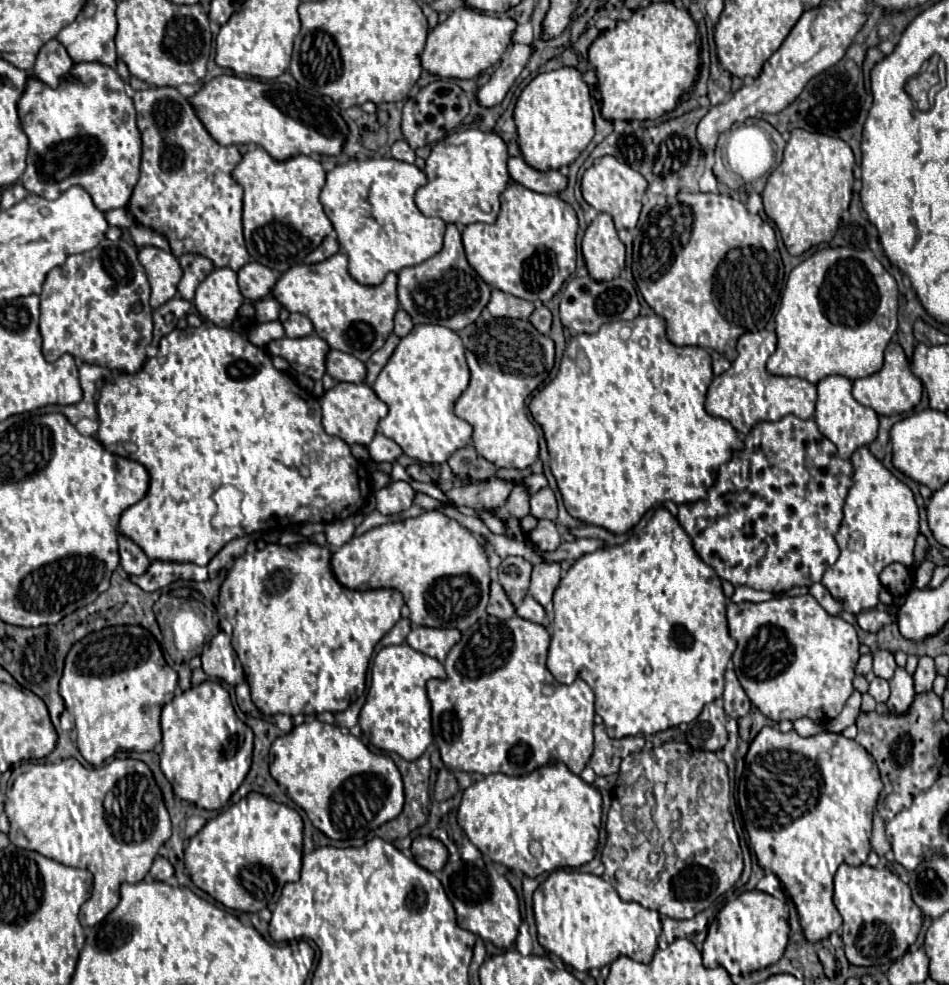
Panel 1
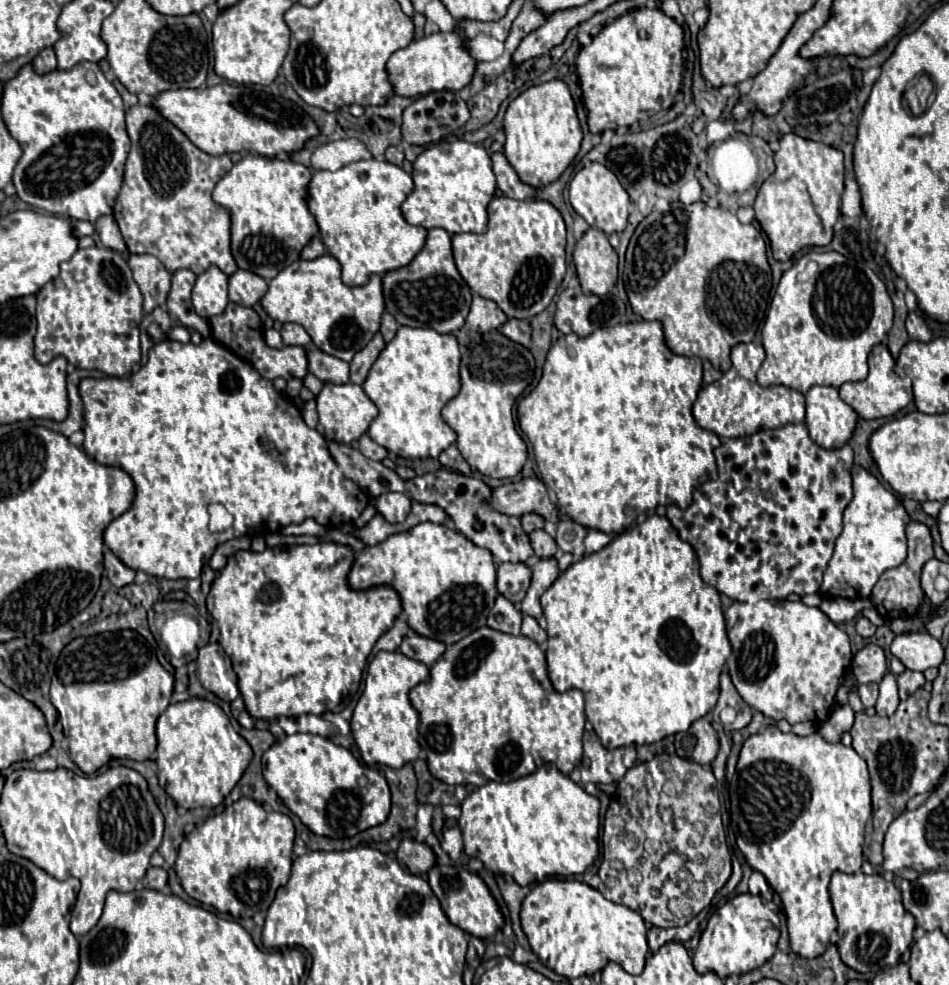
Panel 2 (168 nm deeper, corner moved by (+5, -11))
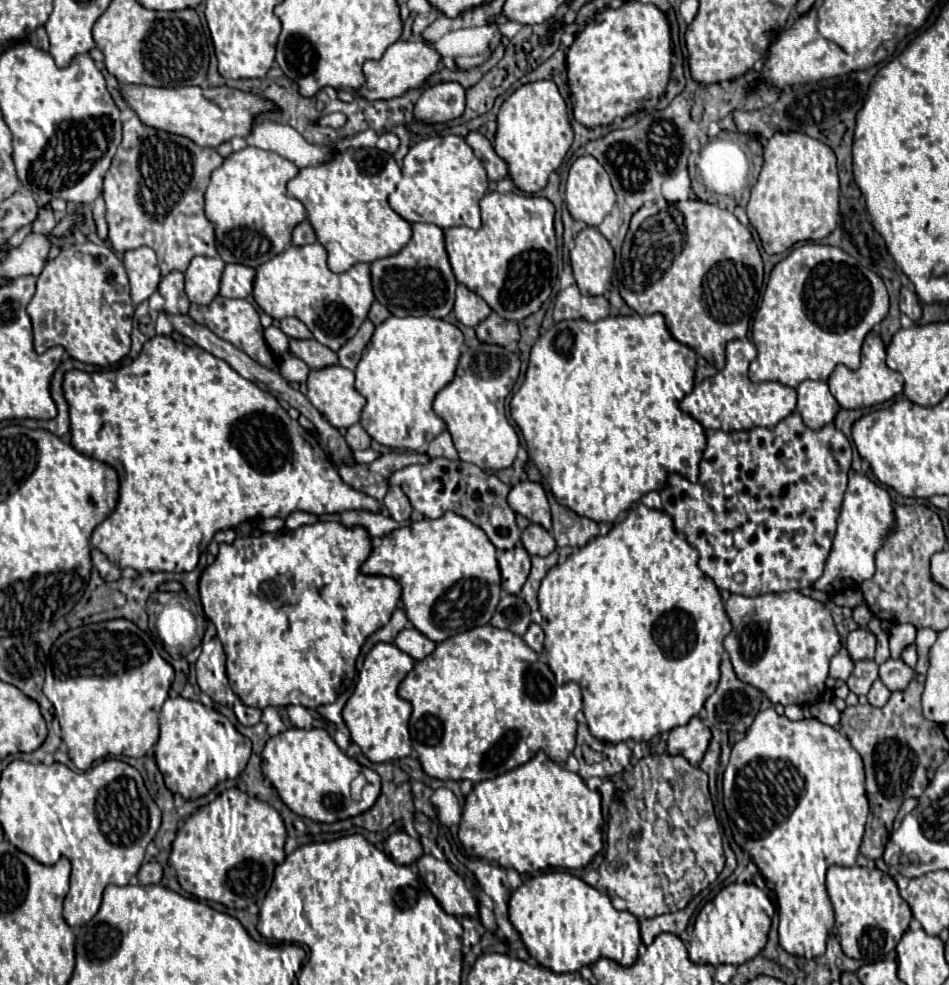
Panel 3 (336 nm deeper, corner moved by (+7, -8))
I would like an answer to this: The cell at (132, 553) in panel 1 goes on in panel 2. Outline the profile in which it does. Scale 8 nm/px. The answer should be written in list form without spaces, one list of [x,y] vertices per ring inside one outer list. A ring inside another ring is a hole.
[[[104,548],[104,570],[108,580],[120,588],[120,586],[128,586],[134,582],[134,570],[128,568],[126,564],[122,564],[108,548]]]

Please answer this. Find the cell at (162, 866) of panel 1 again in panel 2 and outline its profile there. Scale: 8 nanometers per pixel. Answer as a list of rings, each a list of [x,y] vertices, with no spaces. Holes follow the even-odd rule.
[[[150,866],[146,876],[144,876],[144,888],[152,888],[152,890],[162,890],[166,886],[166,880],[168,880],[168,874],[164,868],[154,868]]]

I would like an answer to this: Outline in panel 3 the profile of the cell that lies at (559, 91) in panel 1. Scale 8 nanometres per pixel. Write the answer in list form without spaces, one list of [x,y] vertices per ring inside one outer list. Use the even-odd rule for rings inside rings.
[[[534,81],[516,89],[498,111],[496,153],[508,163],[514,185],[526,193],[542,191],[552,171],[556,171],[574,139],[566,103],[554,81]]]

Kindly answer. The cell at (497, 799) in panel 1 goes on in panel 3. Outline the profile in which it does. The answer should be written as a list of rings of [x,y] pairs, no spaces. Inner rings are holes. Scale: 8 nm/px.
[[[538,751],[528,763],[474,785],[464,803],[458,839],[466,853],[484,857],[506,869],[516,869],[520,875],[534,875],[544,869],[586,867],[602,849],[602,823],[600,793],[590,791],[580,775],[548,759],[544,751]]]

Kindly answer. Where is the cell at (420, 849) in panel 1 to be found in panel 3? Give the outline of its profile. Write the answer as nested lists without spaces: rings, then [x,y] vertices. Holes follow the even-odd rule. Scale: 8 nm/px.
[[[398,831],[390,835],[384,843],[384,851],[398,863],[398,865],[412,865],[422,857],[422,843],[412,839],[406,831]]]

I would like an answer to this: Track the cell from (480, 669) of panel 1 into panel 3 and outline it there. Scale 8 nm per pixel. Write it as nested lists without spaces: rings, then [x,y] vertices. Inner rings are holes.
[[[494,625],[474,627],[436,645],[434,653],[416,661],[398,689],[412,703],[410,735],[422,769],[436,779],[470,779],[480,783],[504,775],[528,763],[540,749],[556,763],[564,763],[576,747],[576,715],[582,709],[582,693],[576,683],[558,685],[550,667],[536,651],[526,647],[520,635]]]

